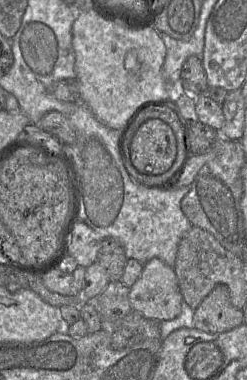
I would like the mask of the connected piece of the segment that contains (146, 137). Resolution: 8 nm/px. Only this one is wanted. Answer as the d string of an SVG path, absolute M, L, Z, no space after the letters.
M163 118L145 121L130 144L131 161L138 172L161 175L173 165L177 142L172 126Z

